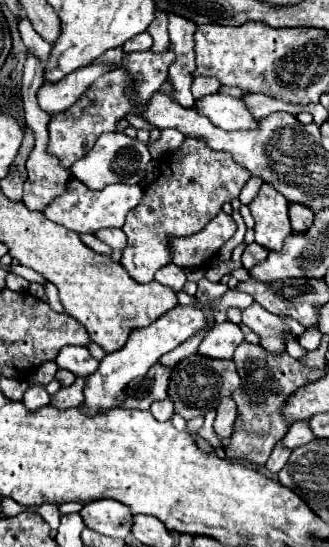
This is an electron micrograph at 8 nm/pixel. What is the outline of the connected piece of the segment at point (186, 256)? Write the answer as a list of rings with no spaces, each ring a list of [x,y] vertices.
[[[223,210],[199,232],[185,238],[171,238],[169,254],[171,262],[185,268],[207,268],[219,254],[221,246],[235,234],[235,220]]]

